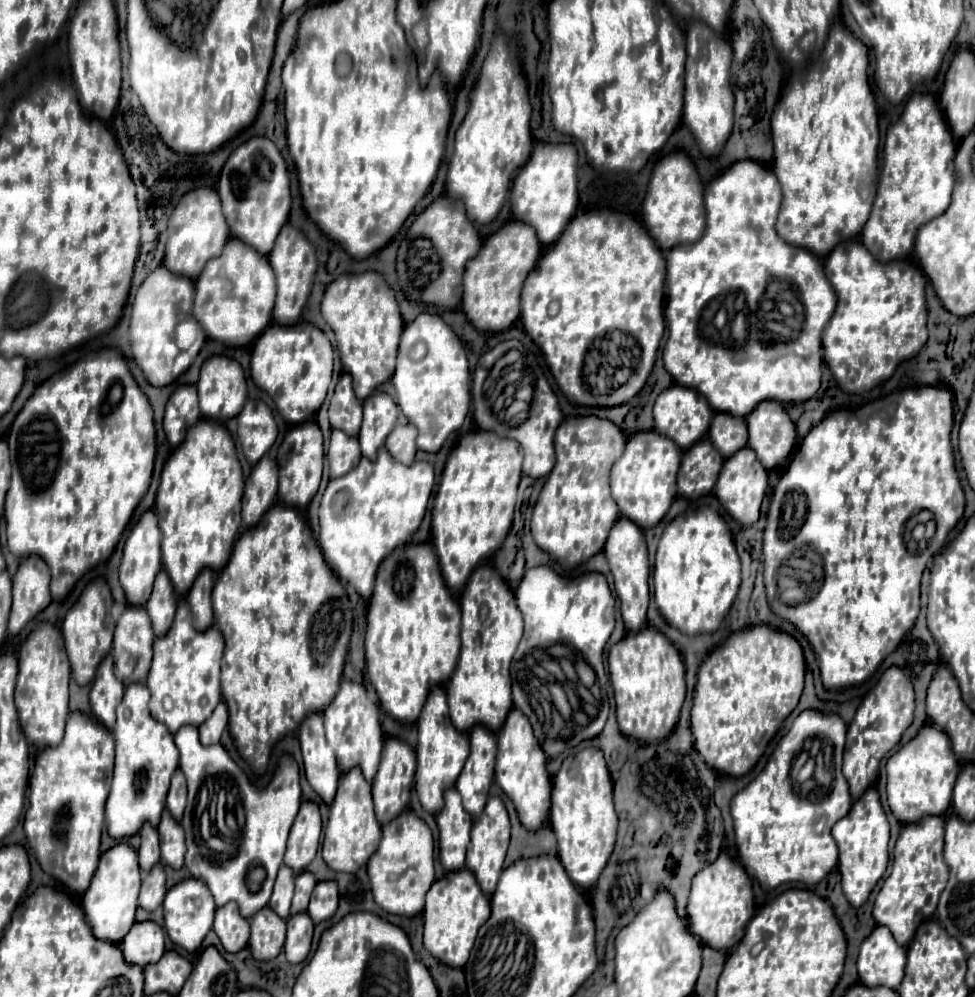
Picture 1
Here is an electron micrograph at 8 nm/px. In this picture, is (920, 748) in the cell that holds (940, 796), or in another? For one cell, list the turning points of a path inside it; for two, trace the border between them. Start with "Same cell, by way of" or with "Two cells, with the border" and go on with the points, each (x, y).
Same cell, by way of (937, 789), (937, 779)

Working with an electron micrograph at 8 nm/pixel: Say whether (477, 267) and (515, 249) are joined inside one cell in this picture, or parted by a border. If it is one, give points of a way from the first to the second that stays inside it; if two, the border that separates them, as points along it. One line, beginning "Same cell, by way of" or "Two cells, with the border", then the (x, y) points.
Same cell, by way of (497, 263)

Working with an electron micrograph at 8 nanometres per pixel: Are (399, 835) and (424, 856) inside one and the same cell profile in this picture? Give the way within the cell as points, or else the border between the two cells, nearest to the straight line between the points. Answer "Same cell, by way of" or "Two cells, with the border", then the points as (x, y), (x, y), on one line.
Same cell, by way of (416, 841)

